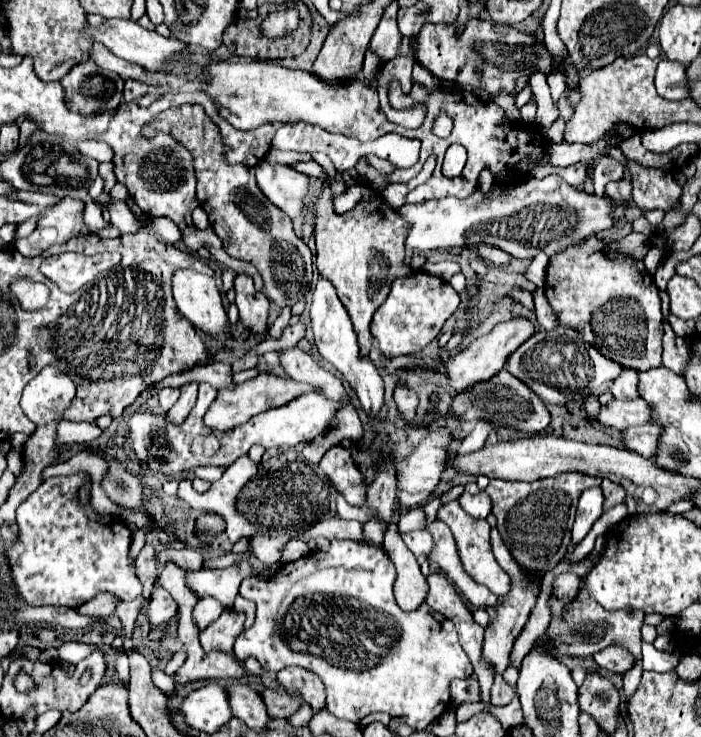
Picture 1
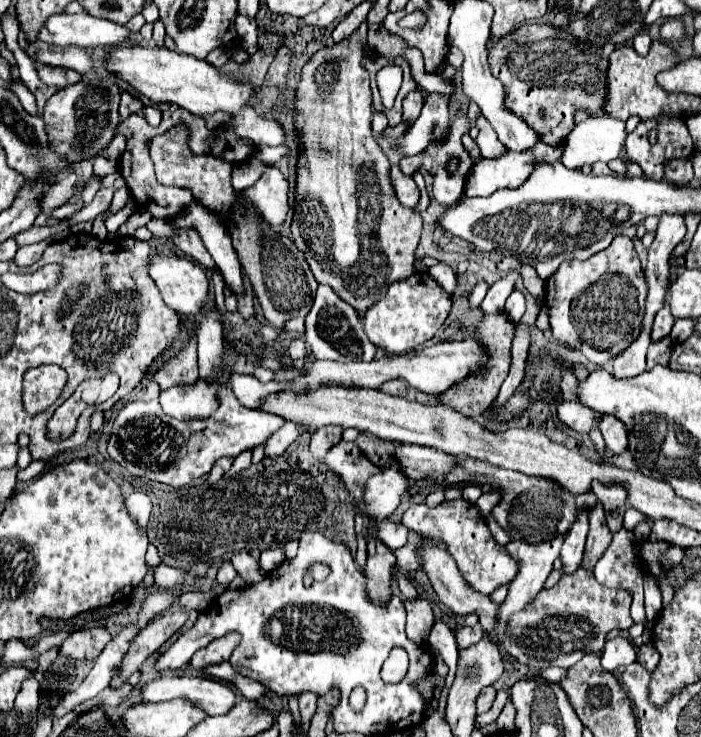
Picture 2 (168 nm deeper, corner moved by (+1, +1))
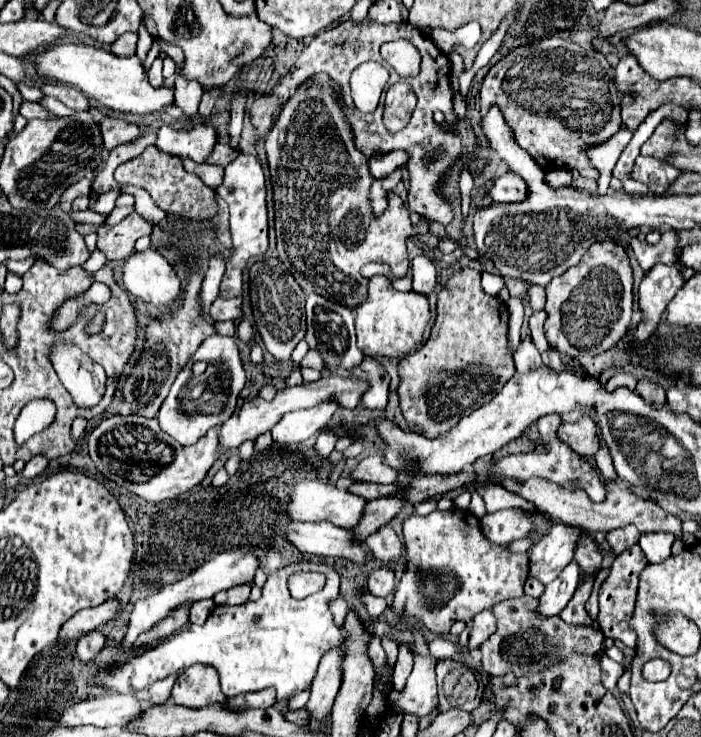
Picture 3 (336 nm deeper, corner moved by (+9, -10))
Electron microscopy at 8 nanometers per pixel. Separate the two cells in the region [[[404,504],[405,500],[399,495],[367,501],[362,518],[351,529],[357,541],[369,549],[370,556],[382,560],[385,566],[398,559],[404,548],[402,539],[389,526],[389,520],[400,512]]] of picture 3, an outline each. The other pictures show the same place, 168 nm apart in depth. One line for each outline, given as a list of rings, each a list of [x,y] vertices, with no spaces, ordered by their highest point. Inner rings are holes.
[[[399,495],[367,501],[362,518],[357,526],[353,526],[351,529],[357,541],[363,543],[370,534],[377,532],[384,525],[389,525],[389,520],[400,512],[404,504],[405,500],[401,499]]]
[[[384,525],[377,532],[370,534],[363,544],[371,552],[370,556],[382,560],[385,566],[389,566],[398,559],[404,548],[402,539],[389,525]]]

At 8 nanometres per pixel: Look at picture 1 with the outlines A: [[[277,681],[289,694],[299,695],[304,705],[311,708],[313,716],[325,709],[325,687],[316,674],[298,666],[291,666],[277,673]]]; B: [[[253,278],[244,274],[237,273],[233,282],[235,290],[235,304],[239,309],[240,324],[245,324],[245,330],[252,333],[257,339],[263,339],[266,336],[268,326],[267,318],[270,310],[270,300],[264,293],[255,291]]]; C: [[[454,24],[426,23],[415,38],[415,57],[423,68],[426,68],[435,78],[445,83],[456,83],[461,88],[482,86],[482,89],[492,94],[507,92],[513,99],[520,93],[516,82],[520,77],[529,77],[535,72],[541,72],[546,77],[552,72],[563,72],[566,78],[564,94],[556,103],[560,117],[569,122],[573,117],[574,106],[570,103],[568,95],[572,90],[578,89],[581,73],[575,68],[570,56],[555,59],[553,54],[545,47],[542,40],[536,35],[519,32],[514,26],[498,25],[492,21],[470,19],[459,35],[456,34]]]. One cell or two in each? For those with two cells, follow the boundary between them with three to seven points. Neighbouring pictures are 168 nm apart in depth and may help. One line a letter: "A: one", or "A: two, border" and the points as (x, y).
A: one
B: one
C: one

